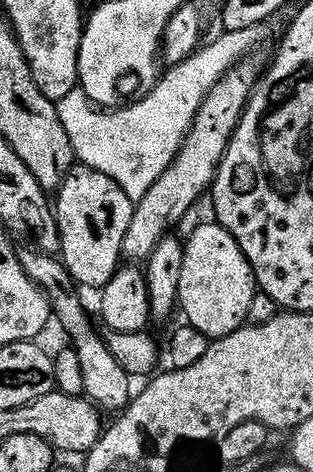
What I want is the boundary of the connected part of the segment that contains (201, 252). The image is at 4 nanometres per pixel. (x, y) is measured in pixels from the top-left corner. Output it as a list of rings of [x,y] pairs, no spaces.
[[[200,224],[184,240],[182,271],[178,281],[178,308],[190,326],[202,330],[209,338],[225,336],[245,323],[250,298],[257,292],[256,279],[246,254],[222,225]]]

